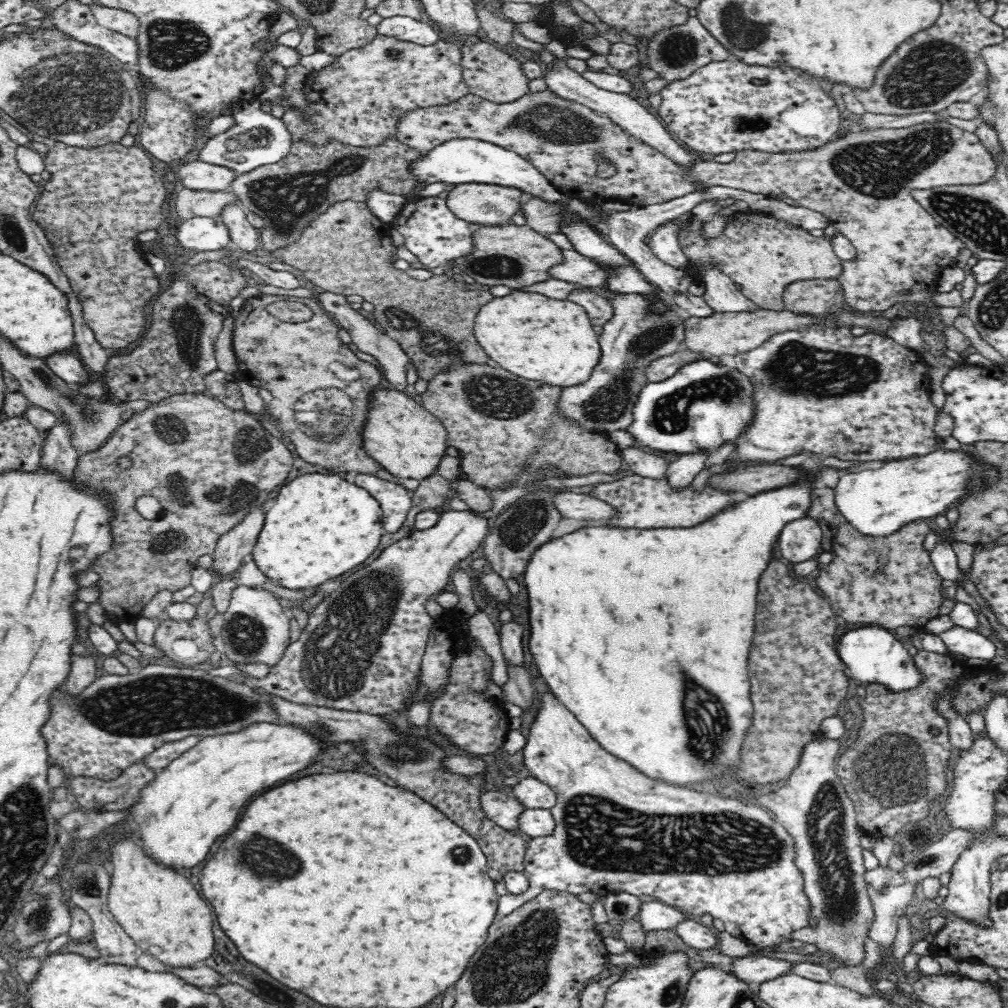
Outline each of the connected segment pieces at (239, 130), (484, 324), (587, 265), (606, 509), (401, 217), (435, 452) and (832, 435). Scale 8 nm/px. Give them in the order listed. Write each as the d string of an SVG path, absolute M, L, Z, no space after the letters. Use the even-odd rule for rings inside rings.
M260 100L246 102L232 108L234 126L222 134L216 134L208 140L208 144L200 150L200 160L216 166L226 166L236 172L236 176L242 176L246 172L252 172L254 168L276 164L282 158L286 158L292 150L292 132L282 124L280 118L274 118L272 114L266 114L260 110Z
M512 290L508 296L492 298L480 308L476 316L474 336L482 350L488 354L488 358L494 358L504 370L528 380L540 380L546 386L556 386L558 390L586 384L592 370L602 358L600 336L594 332L594 326L590 324L584 308L570 300L550 300L536 292Z
M562 250L564 262L550 268L552 280L564 280L570 284L580 284L586 288L600 288L606 286L606 280L610 278L610 268L596 264L588 256L576 252L576 250Z
M562 492L554 498L554 506L560 510L564 518L574 518L574 520L584 520L586 524L594 522L606 522L616 514L616 508L612 508L608 502L588 496L588 494L572 494L572 492Z
M432 196L432 198L414 198L406 204L406 208L398 214L398 218L392 222L392 228L400 230L400 234L406 238L404 246L418 256L418 260L426 268L438 268L448 266L448 262L470 256L474 250L474 232L478 226L454 216L454 212L448 208L446 200Z
M390 390L370 392L368 412L362 428L362 446L370 458L374 458L394 478L424 480L434 476L438 464L448 450L448 432L442 422L432 416L424 406L418 406L408 394Z
M810 326L800 332L782 332L772 336L760 348L736 356L736 370L754 382L756 412L746 424L746 432L736 438L736 462L776 464L798 454L824 454L842 462L894 462L930 456L940 450L940 438L934 434L938 408L934 408L928 390L926 358L908 350L888 336L864 334L852 336L852 328Z

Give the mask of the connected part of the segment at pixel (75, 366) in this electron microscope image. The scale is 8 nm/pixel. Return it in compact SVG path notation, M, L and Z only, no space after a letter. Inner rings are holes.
M58 352L58 354L54 354L54 356L48 356L48 358L46 358L46 364L48 364L48 366L54 370L54 374L60 376L66 384L82 386L82 384L90 384L90 382L92 382L92 380L90 380L90 372L86 370L84 362L82 362L76 354L72 354L72 352L68 352L68 354Z

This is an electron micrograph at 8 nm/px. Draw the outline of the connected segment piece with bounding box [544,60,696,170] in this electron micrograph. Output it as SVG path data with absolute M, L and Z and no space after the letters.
M558 60L558 64L554 66L554 70L550 70L550 72L546 70L546 76L544 76L544 78L546 78L548 90L552 90L556 96L566 98L566 100L572 100L572 102L580 102L580 104L592 108L596 114L602 114L602 116L610 118L612 122L620 124L630 136L634 136L634 138L638 138L640 142L656 148L656 150L662 152L666 158L670 158L670 160L674 160L676 164L680 164L680 168L692 170L692 166L694 166L694 162L696 162L696 160L694 160L696 156L692 156L690 152L686 152L686 150L664 130L664 126L656 120L656 116L652 116L646 106L638 104L638 98L636 98L634 94L620 94L620 92L610 92L610 90L600 88L600 86L594 86L592 82L588 82L586 78L582 78L582 74L570 70L570 68L566 66L566 60Z

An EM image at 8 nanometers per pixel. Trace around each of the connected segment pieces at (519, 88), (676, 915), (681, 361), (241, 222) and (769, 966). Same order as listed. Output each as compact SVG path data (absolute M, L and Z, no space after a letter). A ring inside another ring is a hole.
M474 40L474 42L464 42L460 48L462 48L464 80L470 88L470 94L476 94L476 96L496 102L496 104L514 102L518 98L530 94L530 86L528 86L530 78L522 72L522 64L516 58L510 58L506 52L502 52L500 46Z
M646 902L640 906L640 924L644 932L658 932L658 930L676 930L678 922L688 920L690 916L682 910L668 906L664 902Z
M682 348L682 350L676 352L676 354L662 356L662 358L654 360L654 362L650 362L650 368L646 368L646 380L648 380L648 384L664 382L664 380L668 380L670 376L674 376L682 366L692 364L692 362L698 360L698 358L704 358L704 360L708 360L708 362L716 364L716 366L722 364L720 358L716 358L716 356L704 356L704 354L698 354L698 352L692 352L692 350Z
M230 204L224 206L220 220L228 226L230 238L232 238L232 248L234 250L246 250L246 252L256 252L260 248L260 232L256 226L252 226L246 218L246 210L242 204Z
M736 958L732 962L732 966L726 970L732 976L736 976L738 980L746 982L746 984L762 984L768 980L774 980L778 976L784 976L790 972L790 966L794 966L794 962L786 962L786 960L772 960L772 958Z

